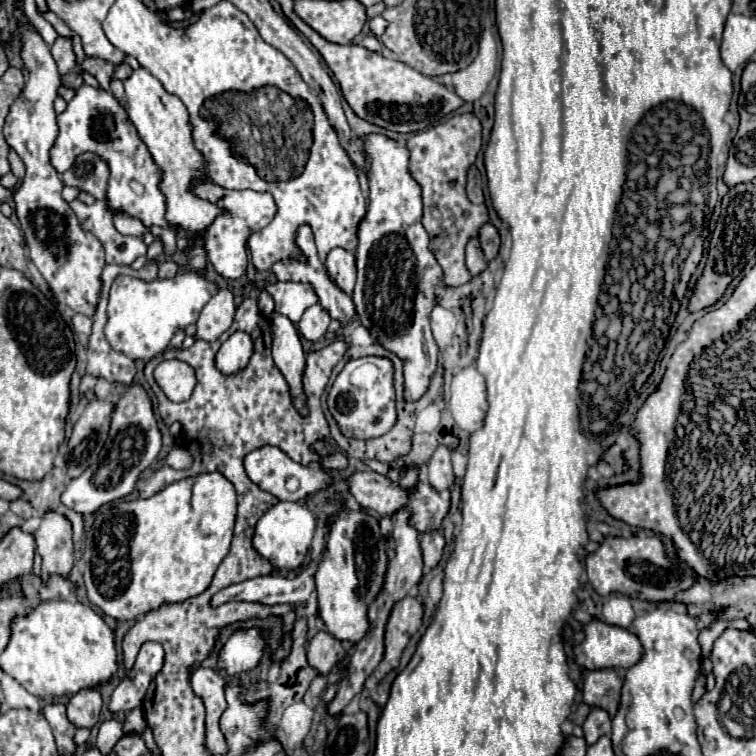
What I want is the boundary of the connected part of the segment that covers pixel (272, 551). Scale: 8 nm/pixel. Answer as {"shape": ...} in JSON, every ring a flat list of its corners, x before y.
{"shape":[[278,502,272,506,256,524,254,548,260,556,268,558,276,570,296,570,304,564,312,536,316,532,316,522,312,512,298,502]]}

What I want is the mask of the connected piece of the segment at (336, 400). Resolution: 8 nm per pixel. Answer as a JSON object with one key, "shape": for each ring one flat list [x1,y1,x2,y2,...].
{"shape":[[364,356,348,360,328,394,328,408,336,418,344,436,376,438,386,434,396,424,396,394,394,394,394,364,388,358]]}

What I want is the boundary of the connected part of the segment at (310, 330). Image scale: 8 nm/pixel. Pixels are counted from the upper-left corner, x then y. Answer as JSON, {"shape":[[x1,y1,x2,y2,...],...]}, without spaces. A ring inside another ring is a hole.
{"shape":[[314,304,314,306,310,306,310,308,304,312,302,320,298,322,298,330,300,330,300,334,302,334,306,340,316,342,318,338,322,338,322,336,326,334,330,320,332,320,332,318,330,318,328,310,324,310,320,304]]}

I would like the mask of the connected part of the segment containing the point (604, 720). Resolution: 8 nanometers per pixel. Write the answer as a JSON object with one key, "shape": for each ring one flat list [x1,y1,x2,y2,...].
{"shape":[[592,708,584,726,584,740,586,744,594,744,600,736,608,736,610,734,610,716,608,712,600,710,600,708]]}

